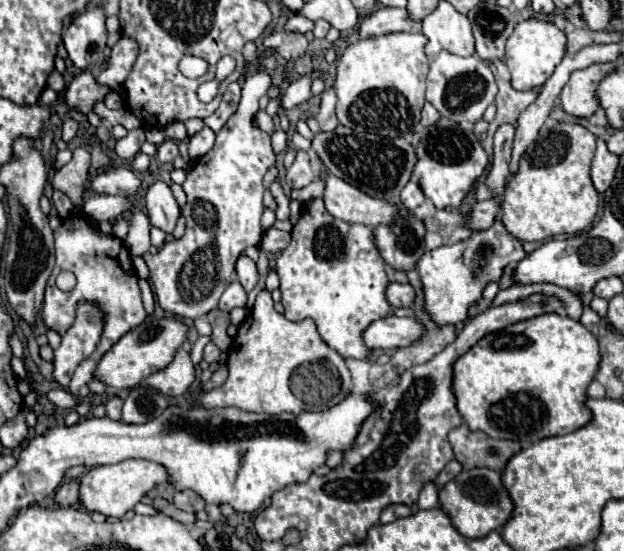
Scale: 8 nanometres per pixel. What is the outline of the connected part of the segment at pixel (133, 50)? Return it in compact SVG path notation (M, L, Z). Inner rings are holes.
M122 35L120 41L112 47L112 57L110 57L110 67L102 73L96 75L96 79L104 85L110 85L116 93L122 93L124 81L138 57L138 43L132 37Z

